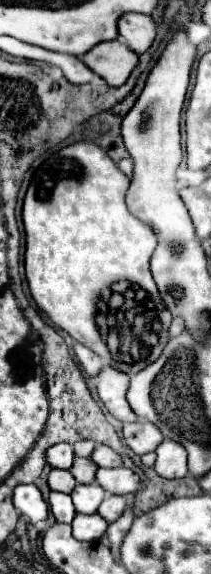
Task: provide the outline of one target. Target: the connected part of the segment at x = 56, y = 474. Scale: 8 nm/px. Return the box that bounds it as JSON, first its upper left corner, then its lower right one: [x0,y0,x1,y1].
[49,469,75,493]

